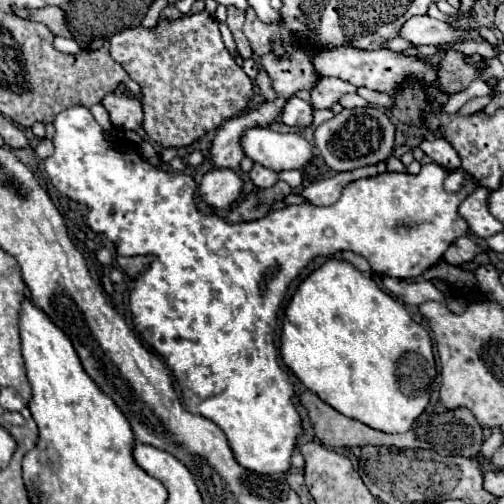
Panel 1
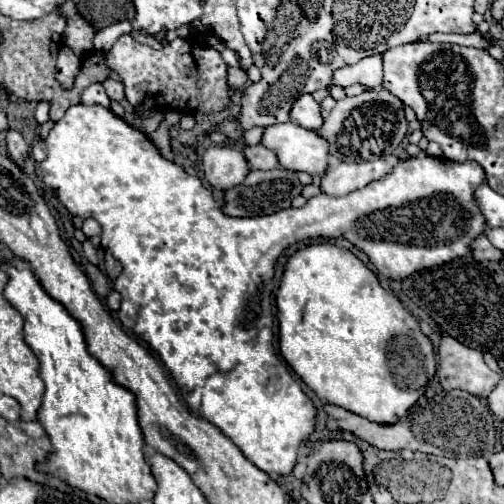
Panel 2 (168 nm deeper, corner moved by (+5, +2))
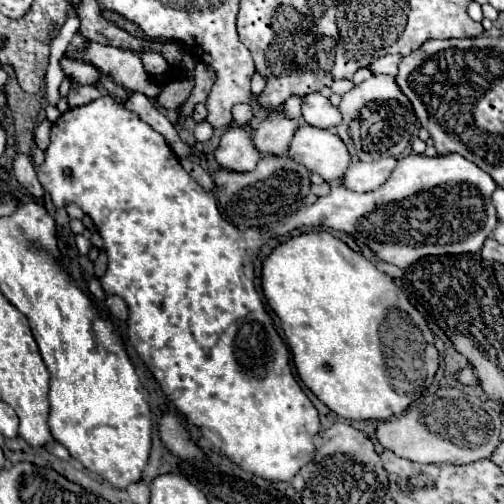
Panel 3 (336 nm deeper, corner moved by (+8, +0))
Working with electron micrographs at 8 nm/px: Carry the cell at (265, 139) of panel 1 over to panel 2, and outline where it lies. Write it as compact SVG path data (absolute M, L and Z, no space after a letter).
M293 121L269 125L261 137L261 145L267 145L277 155L279 167L283 169L321 175L327 167L327 141Z

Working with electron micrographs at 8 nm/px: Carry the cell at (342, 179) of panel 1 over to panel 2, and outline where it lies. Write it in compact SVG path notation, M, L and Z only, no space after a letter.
M377 157L375 161L365 163L337 163L335 167L327 169L321 177L321 191L331 197L347 195L355 189L365 187L375 179L383 179L395 165L397 157Z

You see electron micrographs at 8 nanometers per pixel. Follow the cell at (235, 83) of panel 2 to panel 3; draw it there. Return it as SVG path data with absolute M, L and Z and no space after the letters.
M198 63L196 69L194 69L194 79L196 79L194 91L190 93L190 97L188 97L188 101L184 103L184 107L178 109L182 117L190 117L190 115L194 113L194 107L196 107L198 103L204 103L204 101L206 101L210 89L212 89L212 83L214 83L214 79L216 79L216 73L214 73L214 69L212 69L210 65Z

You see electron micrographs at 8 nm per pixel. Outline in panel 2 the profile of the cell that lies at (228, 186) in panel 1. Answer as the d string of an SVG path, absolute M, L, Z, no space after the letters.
M209 147L203 153L205 179L221 191L241 185L247 177L247 159L233 147Z

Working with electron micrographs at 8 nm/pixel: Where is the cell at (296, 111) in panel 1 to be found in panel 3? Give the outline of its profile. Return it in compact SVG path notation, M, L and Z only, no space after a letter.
M312 93L304 97L302 105L302 117L306 123L320 127L320 129L332 129L340 123L340 109L330 103L328 97L322 93Z

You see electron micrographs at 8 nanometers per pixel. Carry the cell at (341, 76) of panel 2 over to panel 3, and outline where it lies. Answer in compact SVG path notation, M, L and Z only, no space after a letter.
M384 55L384 57L376 59L376 63L372 63L372 65L370 65L370 69L372 69L374 73L386 73L386 75L396 75L400 59L404 59L404 57L402 57L402 55Z

